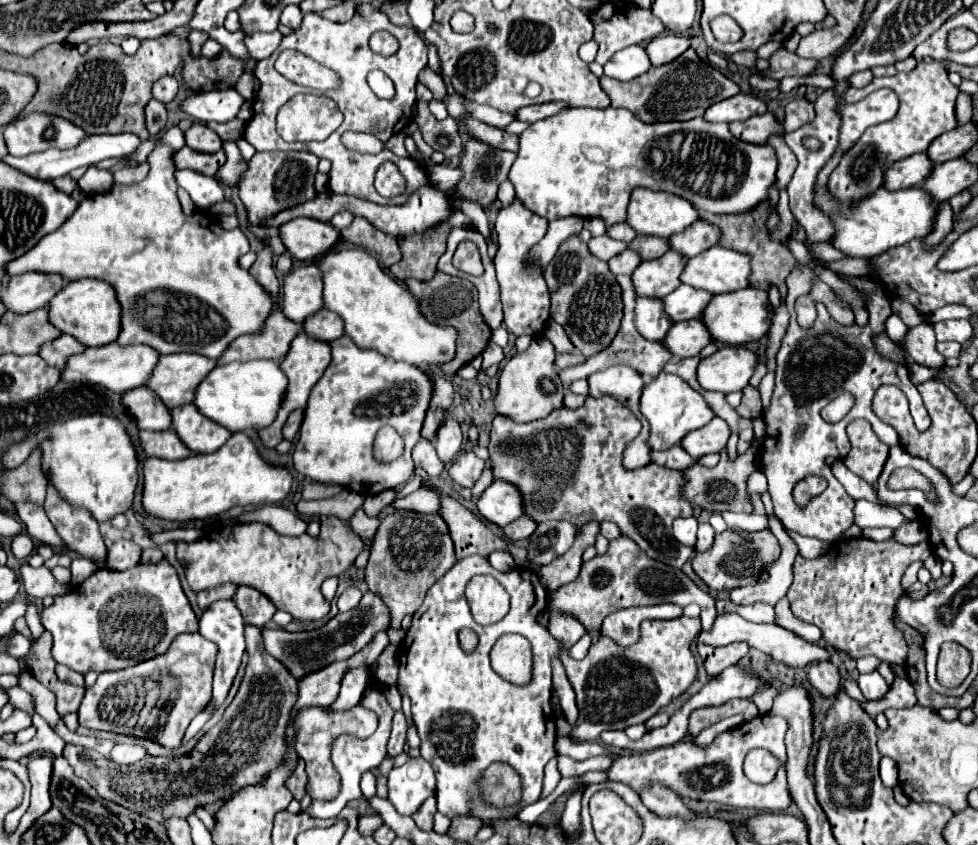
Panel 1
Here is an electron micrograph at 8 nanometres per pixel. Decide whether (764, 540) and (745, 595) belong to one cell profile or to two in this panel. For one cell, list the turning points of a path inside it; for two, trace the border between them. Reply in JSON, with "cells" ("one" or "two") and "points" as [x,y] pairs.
{"cells":"two","points":[[730,591],[737,587],[754,585],[757,583]]}

